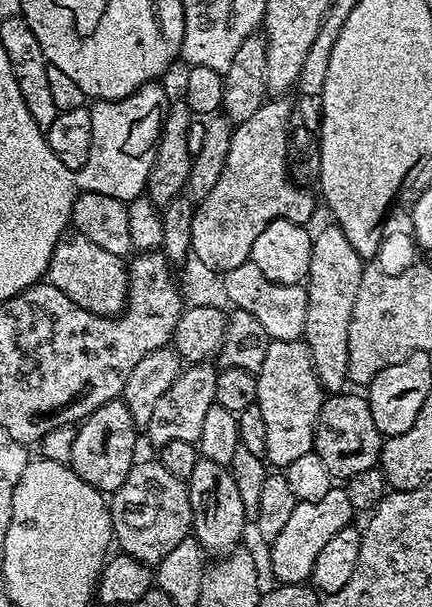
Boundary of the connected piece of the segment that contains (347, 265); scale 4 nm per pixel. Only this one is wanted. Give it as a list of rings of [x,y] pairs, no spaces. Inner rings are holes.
[[[329,225],[313,234],[310,269],[306,280],[306,325],[302,338],[312,354],[318,381],[328,393],[340,393],[349,386],[350,317],[354,313],[358,285],[362,285],[365,269],[365,260],[354,253],[354,245],[350,245],[349,238],[340,227]]]

